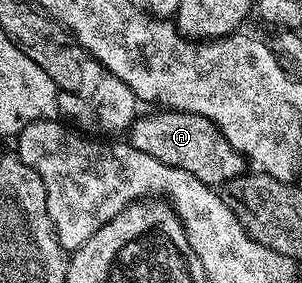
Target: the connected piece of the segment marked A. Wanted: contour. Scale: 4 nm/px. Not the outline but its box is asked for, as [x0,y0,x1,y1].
[127,110,247,187]

